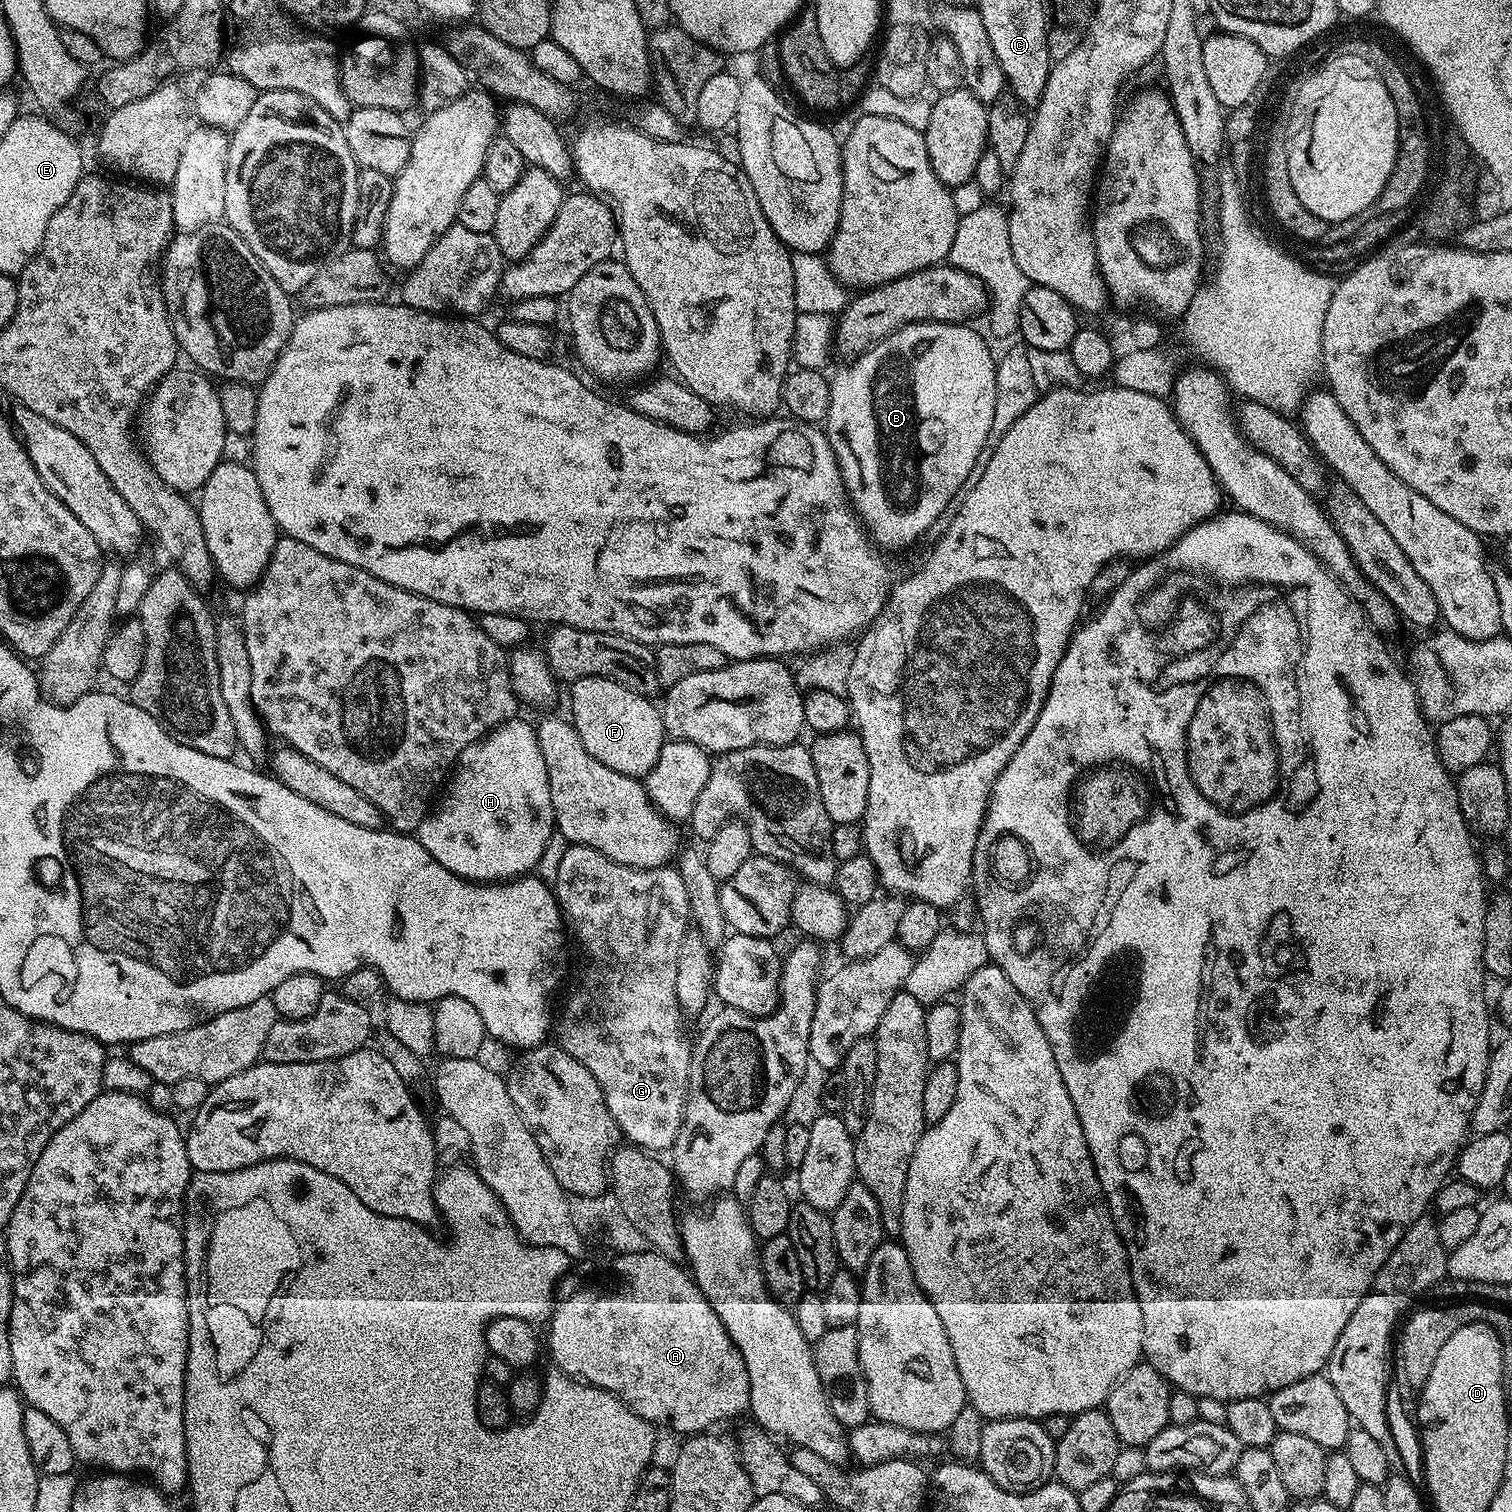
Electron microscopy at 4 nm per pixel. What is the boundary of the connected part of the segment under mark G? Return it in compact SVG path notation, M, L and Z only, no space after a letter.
M585 844L568 845L566 854L563 855L556 870L554 891L556 903L560 905L560 911L570 929L571 939L573 936L580 943L580 977L577 978L576 985L573 986L572 993L569 994L568 1001L564 1004L564 1016L557 1015L555 1017L554 1040L556 1036L555 1043L566 1054L570 1054L570 1058L582 1062L582 1066L586 1066L586 1070L590 1070L590 1074L598 1082L600 1093L604 1096L613 1122L620 1129L621 1137L629 1145L642 1148L646 1152L664 1154L671 1149L672 1144L678 1138L678 1130L684 1121L684 1107L688 1097L688 1071L690 1070L693 1041L690 1036L688 1040L687 1034L684 1033L686 1020L676 1001L674 982L678 979L678 946L682 946L682 938L689 931L690 913L686 898L686 886L675 867L665 867L659 873L660 880L652 881L652 876L653 873L649 869L622 866L618 862L606 858L606 854L602 854Z

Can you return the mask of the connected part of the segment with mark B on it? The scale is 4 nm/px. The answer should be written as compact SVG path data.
M919 320L916 324L907 324L894 330L886 338L859 353L845 368L840 368L830 380L830 410L826 421L828 441L836 461L840 467L840 479L844 482L844 490L849 501L865 529L870 533L871 539L881 549L904 548L912 544L935 520L942 517L946 504L950 498L958 493L962 482L973 469L975 459L986 449L987 435L993 425L995 408L995 374L997 357L992 357L988 344L967 323L941 324L939 320Z

